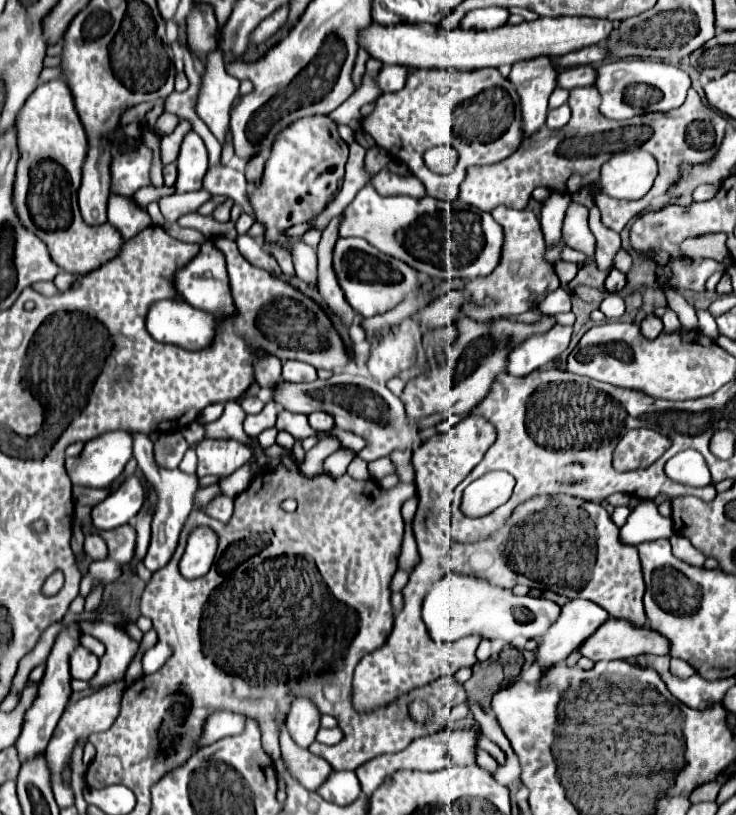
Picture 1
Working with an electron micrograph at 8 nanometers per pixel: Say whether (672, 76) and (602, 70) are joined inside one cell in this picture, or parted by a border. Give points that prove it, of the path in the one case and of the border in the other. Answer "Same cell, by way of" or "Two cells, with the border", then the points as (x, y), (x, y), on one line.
Same cell, by way of (629, 68)

